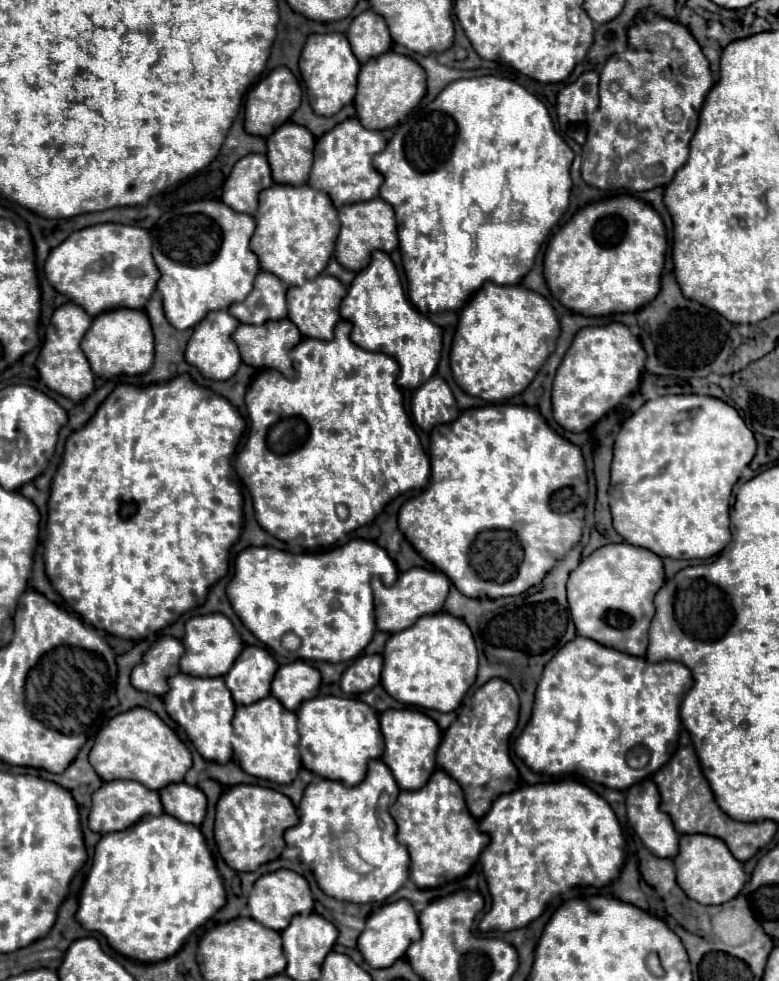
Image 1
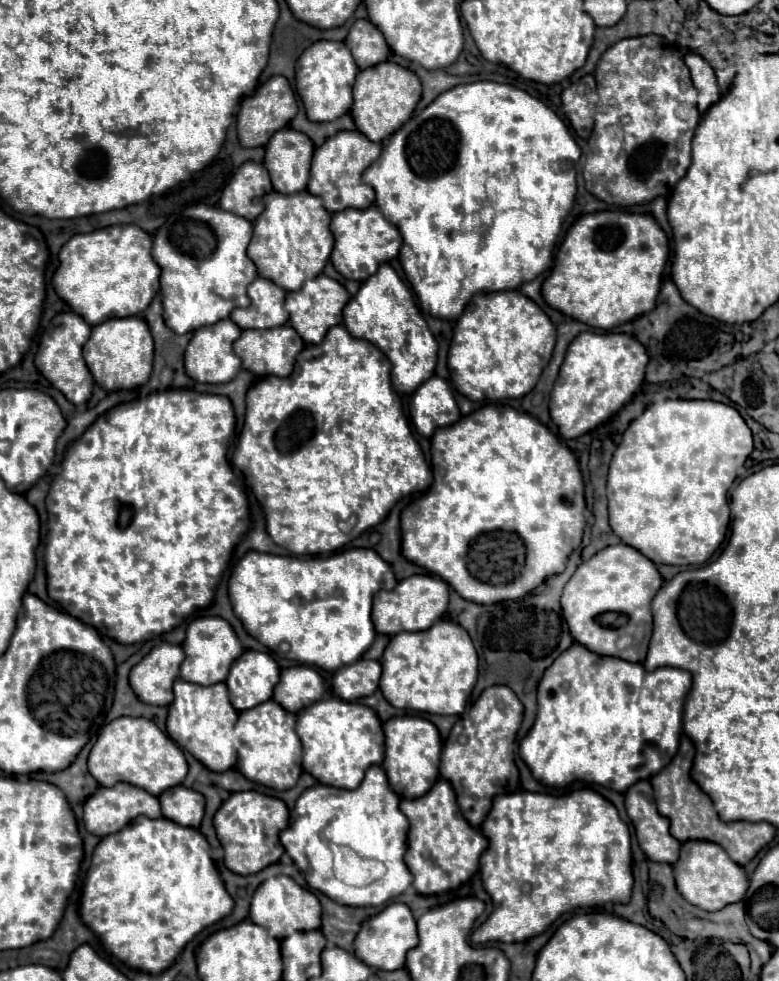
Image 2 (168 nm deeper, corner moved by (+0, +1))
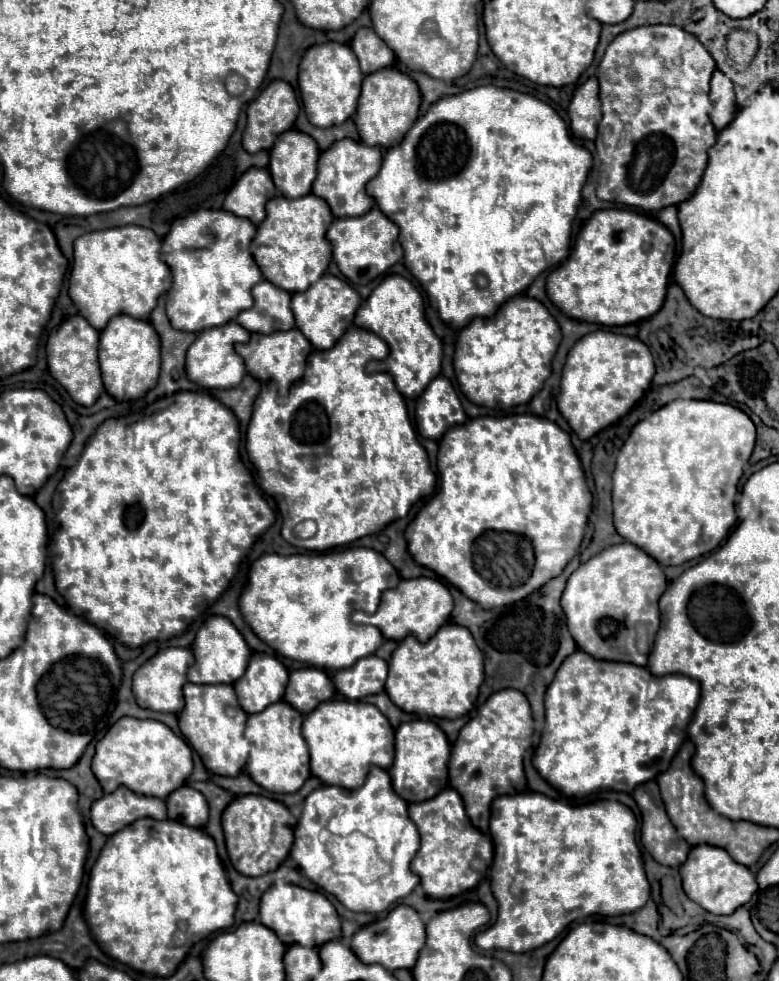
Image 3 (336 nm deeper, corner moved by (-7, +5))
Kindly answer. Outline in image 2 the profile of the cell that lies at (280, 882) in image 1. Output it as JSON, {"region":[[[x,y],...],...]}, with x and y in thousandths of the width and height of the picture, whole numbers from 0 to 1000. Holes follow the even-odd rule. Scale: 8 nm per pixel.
{"region":[[[352,893],[336,899],[323,915],[321,924],[321,938],[347,950],[354,958],[365,958],[375,950],[393,950],[393,948],[408,948],[411,946],[411,919],[408,915],[398,909],[383,903],[375,895],[370,893]]]}

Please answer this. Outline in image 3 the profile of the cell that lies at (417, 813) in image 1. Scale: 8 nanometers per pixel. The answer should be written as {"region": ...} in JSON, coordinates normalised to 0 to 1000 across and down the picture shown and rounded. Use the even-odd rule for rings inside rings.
{"region":[[[574,801],[556,815],[525,820],[525,832],[540,850],[540,864],[528,879],[528,887],[540,895],[546,911],[551,915],[576,915],[610,905],[633,877],[633,858],[602,840],[589,807]]]}

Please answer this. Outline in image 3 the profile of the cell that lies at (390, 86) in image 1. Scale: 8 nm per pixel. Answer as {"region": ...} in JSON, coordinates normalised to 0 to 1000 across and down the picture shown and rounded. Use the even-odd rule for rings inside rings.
{"region":[[[499,67],[499,69],[489,69],[489,73],[479,73],[469,77],[461,110],[456,116],[456,126],[463,137],[463,143],[474,149],[494,149],[494,151],[512,147],[520,135],[533,124],[538,116],[538,106],[540,106],[538,88],[520,73]]]}

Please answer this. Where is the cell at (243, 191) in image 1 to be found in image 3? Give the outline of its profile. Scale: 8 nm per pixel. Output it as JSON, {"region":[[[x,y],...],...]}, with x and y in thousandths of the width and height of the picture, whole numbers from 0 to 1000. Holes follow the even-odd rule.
{"region":[[[320,171],[294,194],[286,214],[332,228],[340,222],[340,208],[356,198],[343,171]]]}

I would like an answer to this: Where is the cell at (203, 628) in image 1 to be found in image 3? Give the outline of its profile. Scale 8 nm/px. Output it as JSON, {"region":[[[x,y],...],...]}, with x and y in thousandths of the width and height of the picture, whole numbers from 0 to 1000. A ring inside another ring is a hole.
{"region":[[[268,628],[263,632],[263,636],[255,640],[250,654],[245,659],[245,665],[250,669],[250,685],[240,685],[243,695],[250,697],[299,697],[302,693],[307,693],[320,677],[320,669],[322,663],[315,654],[315,650],[309,648],[309,644],[299,638],[299,634],[289,628]]]}

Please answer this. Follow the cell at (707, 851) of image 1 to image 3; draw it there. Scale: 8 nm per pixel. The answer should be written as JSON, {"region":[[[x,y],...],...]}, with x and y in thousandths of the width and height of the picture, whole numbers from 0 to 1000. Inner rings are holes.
{"region":[[[910,860],[890,862],[872,889],[877,895],[879,911],[900,926],[915,932],[938,932],[944,926],[959,922],[964,913],[972,909],[972,899],[964,887],[954,881],[946,881],[936,873],[936,869],[931,869],[931,864],[920,864]]]}

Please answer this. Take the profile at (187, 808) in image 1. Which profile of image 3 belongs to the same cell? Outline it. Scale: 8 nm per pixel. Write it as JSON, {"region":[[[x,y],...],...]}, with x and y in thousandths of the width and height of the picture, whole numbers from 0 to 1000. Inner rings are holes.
{"region":[[[232,801],[225,807],[220,807],[214,811],[214,826],[220,836],[248,844],[261,844],[268,834],[263,811],[245,801]]]}

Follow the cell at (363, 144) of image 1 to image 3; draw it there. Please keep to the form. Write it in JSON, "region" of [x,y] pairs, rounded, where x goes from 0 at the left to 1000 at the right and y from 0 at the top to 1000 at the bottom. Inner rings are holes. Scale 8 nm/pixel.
{"region":[[[451,141],[433,143],[409,159],[402,198],[420,204],[427,220],[463,220],[479,210],[479,202],[469,196],[469,188],[487,175],[489,163],[492,157],[487,149],[471,149],[469,145],[458,145]]]}

